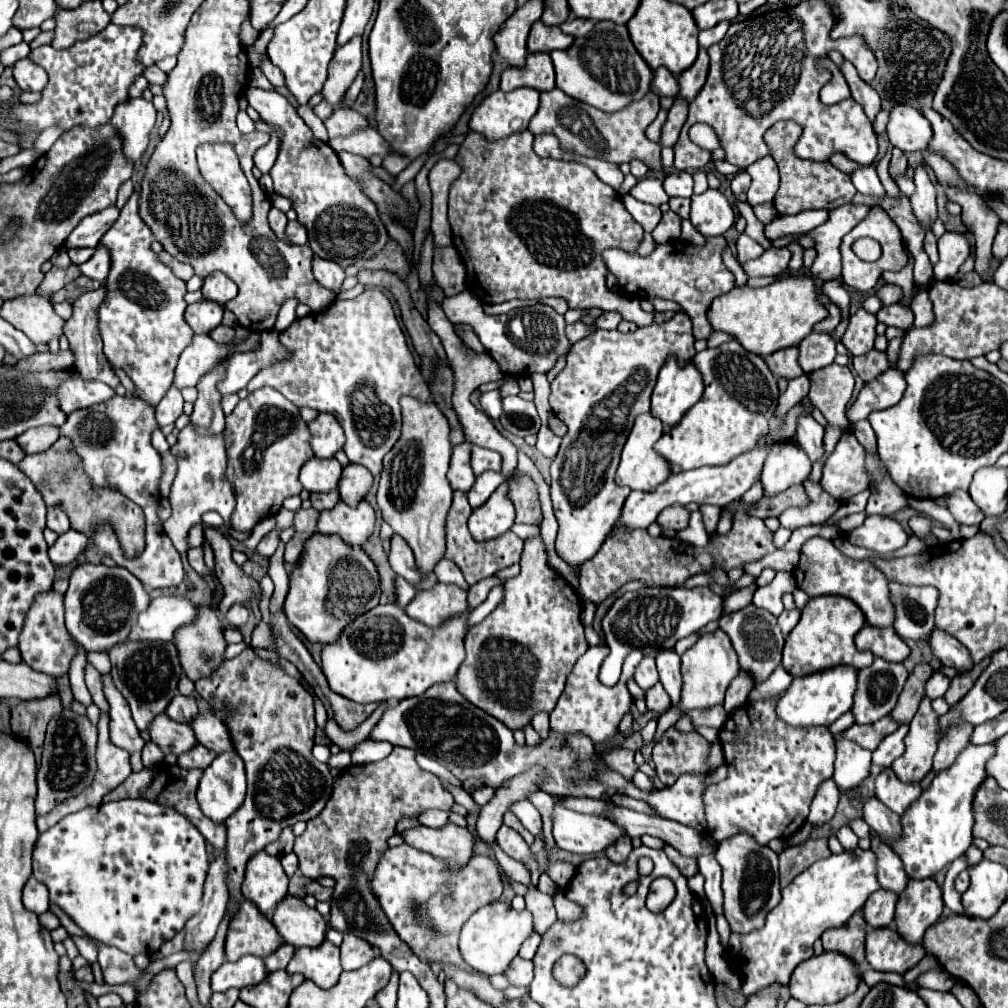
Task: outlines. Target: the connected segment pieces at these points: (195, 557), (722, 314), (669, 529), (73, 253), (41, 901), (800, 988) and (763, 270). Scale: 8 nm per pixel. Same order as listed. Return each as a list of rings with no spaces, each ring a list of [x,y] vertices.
[[[190,549],[188,551],[188,561],[192,565],[192,569],[200,575],[212,575],[212,571],[206,567],[204,563],[204,557],[202,557],[202,549]]]
[[[780,275],[774,285],[768,285],[768,287],[744,285],[744,287],[732,289],[730,293],[716,297],[708,309],[708,321],[714,327],[714,331],[730,333],[744,349],[748,349],[750,353],[758,353],[760,357],[766,357],[766,355],[786,349],[786,347],[798,347],[800,341],[812,333],[812,327],[828,315],[826,309],[816,301],[816,297],[818,297],[818,291],[816,291],[816,283],[812,277]]]
[[[672,505],[670,509],[664,509],[658,515],[658,523],[662,525],[662,535],[666,537],[674,537],[678,531],[688,527],[688,519],[690,519],[690,509],[686,505]]]
[[[70,249],[68,251],[68,257],[72,259],[72,263],[80,265],[80,263],[88,261],[92,257],[92,253],[94,253],[94,249]]]
[[[30,877],[24,885],[24,893],[22,893],[22,901],[24,901],[24,907],[28,911],[34,911],[34,913],[44,913],[48,911],[48,889],[46,885],[42,885],[40,881],[36,881],[34,877]]]
[[[822,953],[818,957],[812,957],[798,965],[792,973],[792,979],[788,983],[790,995],[806,1005],[826,1005],[826,1003],[838,1003],[840,999],[848,997],[858,987],[858,967],[840,953]]]
[[[766,249],[756,261],[744,263],[748,277],[778,277],[788,269],[790,251],[788,249]]]

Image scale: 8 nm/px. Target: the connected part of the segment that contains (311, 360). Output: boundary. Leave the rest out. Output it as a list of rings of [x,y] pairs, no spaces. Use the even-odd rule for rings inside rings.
[[[366,289],[354,299],[336,299],[326,311],[296,319],[280,333],[280,341],[292,349],[294,357],[262,369],[246,389],[252,393],[270,385],[300,409],[310,407],[332,413],[346,433],[344,451],[348,459],[378,475],[382,471],[382,457],[400,437],[402,419],[398,399],[412,395],[432,403],[428,385],[406,347],[406,337],[388,297],[378,289]],[[356,389],[364,391],[364,407],[352,407]]]

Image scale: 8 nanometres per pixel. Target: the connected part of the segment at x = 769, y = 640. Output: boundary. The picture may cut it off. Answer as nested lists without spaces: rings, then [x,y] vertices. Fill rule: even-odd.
[[[748,605],[734,613],[722,613],[718,623],[720,623],[720,629],[732,639],[732,645],[740,659],[740,667],[746,669],[756,679],[756,683],[764,681],[780,665],[784,635],[778,629],[776,617],[772,613],[768,613],[766,609],[758,609],[756,605]]]

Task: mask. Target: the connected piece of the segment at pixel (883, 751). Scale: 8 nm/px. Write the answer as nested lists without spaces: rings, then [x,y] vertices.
[[[900,725],[894,733],[890,733],[872,753],[872,761],[880,767],[888,767],[896,757],[904,753],[904,737],[908,733],[908,725]]]

